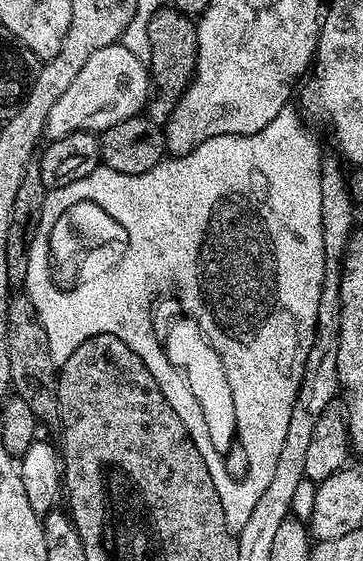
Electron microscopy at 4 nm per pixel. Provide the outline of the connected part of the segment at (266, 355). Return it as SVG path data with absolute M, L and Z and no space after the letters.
M287 107L264 127L264 131L256 131L256 135L216 135L208 139L201 151L186 153L180 158L171 158L167 162L169 173L156 175L152 179L141 177L139 181L131 181L131 193L98 193L98 201L114 215L118 217L128 229L130 237L134 237L134 249L128 251L128 257L124 257L124 265L110 267L104 273L104 283L98 281L102 279L102 273L94 273L96 281L90 283L90 275L86 275L86 281L80 279L78 291L72 295L58 297L58 293L52 293L52 285L48 275L44 277L44 247L46 247L46 235L50 229L52 217L44 221L44 215L60 215L64 207L76 197L96 197L96 181L86 181L82 185L76 184L74 189L60 187L59 189L49 190L44 199L44 211L40 215L40 223L34 230L34 238L30 244L30 258L28 259L28 271L24 282L25 296L32 299L36 307L36 315L40 323L44 323L44 331L48 335L48 351L52 351L52 359L55 363L61 363L80 347L88 339L92 339L101 333L116 335L152 371L156 383L160 383L160 391L164 391L164 399L172 405L222 405L222 409L230 409L230 401L234 401L234 409L238 409L238 449L230 453L226 449L226 441L230 441L230 413L222 413L222 417L202 417L202 429L198 429L198 441L196 447L212 475L212 483L216 483L216 495L220 495L220 503L224 507L226 522L231 530L237 531L244 527L248 517L256 505L257 499L264 494L264 489L272 480L273 471L280 456L281 448L284 447L285 436L288 432L288 423L292 416L293 404L296 403L297 393L300 391L301 379L305 371L305 361L312 348L314 332L317 325L317 308L320 302L321 284L324 283L324 267L326 266L326 256L324 255L324 235L322 234L322 208L320 207L320 179L322 178L322 158L323 150L318 150L318 145L314 142L314 137L302 126L302 121L293 113L293 108Z

